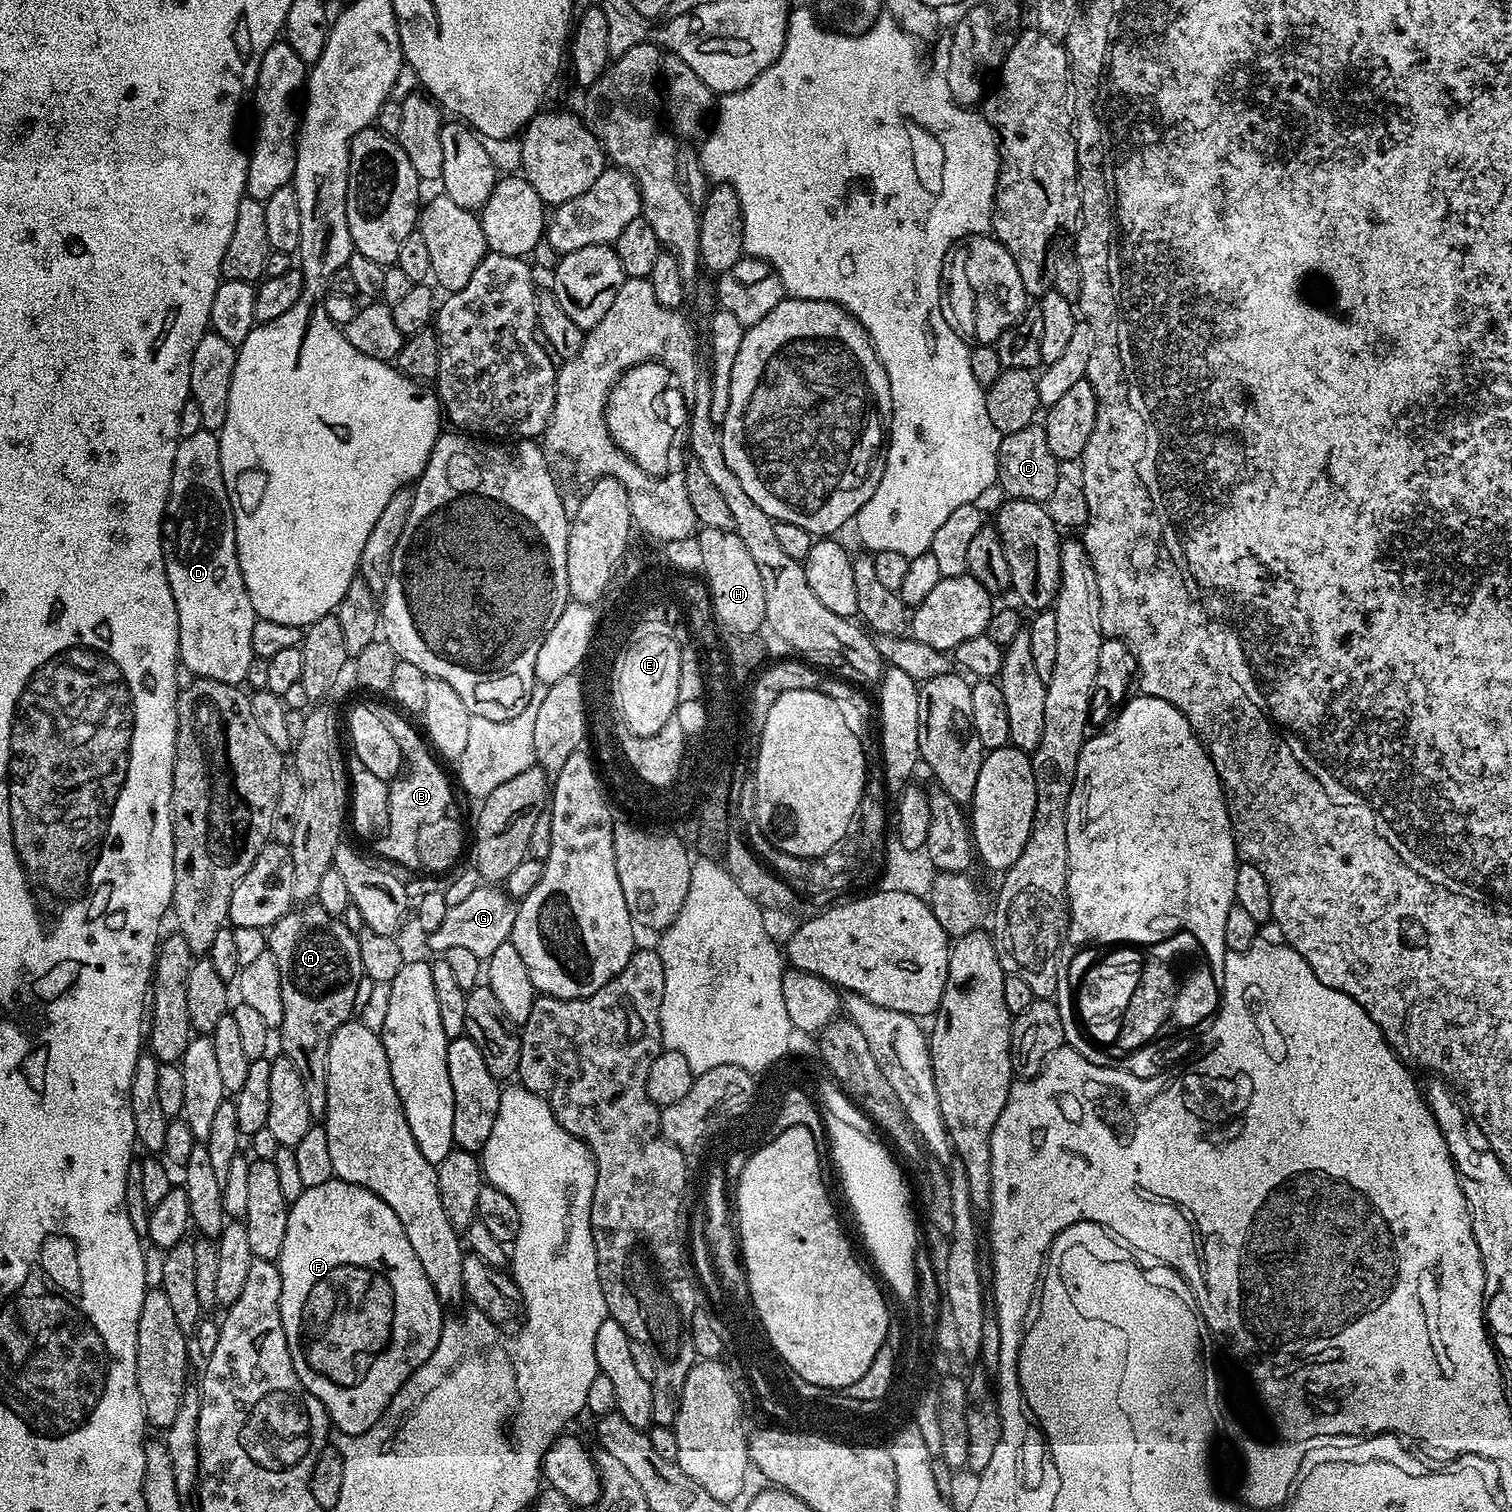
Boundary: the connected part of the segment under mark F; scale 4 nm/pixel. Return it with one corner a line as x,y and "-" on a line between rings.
333,1178
330,1182
322,1182
322,1186
305,1188
297,1200
291,1201
288,1209
286,1242
282,1242
282,1254
278,1263
282,1278
280,1317
282,1318
282,1330
286,1330
286,1346
294,1362
294,1374
298,1374
302,1386
306,1386
306,1390
310,1390
310,1394
314,1394
314,1398
322,1402
331,1427
337,1433
357,1436
370,1430
382,1418
382,1414
388,1408
388,1403
408,1381
410,1374
414,1374
414,1370
418,1370
418,1366
422,1366
426,1358
434,1354
434,1346
438,1346
440,1331
444,1329
446,1319
445,1309
422,1270
422,1262
418,1262
418,1254
414,1254
406,1238
406,1230
402,1230
402,1222
398,1222
398,1214
394,1214
394,1210
390,1210
390,1206
386,1206
386,1202
378,1198
378,1194
345,1180

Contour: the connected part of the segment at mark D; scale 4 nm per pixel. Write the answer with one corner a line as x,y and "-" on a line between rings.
201,430
183,437
174,454
174,470
170,478
170,490
168,491
168,510
164,517
164,561
166,562
166,578
170,582
170,590
174,594
174,606
178,610
178,630
180,631
179,663
190,666
193,677
201,680
213,680
214,682
226,682
237,686
246,681
246,670
250,670
252,655
252,643
250,637
254,635
254,622
258,619
254,606
250,602
250,594
244,585
242,570
236,553
236,527
234,526
234,514
230,506
230,498
226,490
226,482
222,478
222,458
220,457
220,437
215,432

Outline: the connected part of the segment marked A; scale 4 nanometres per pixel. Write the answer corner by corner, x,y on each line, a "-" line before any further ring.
308,902
293,907
266,932
266,951
274,954
278,978
282,982
279,1051
298,1066
302,1086
306,1086
306,1103
316,1118
328,1111
330,1038
334,1038
338,1026
353,1019
362,992
360,980
365,979
362,954
358,954
358,935
344,922
341,917
329,914
321,904

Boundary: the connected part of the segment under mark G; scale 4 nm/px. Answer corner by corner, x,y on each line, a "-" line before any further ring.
479,886
458,906
449,908
446,918
442,918
442,926
427,933
426,940
436,954
462,946
482,962
487,961
488,956
498,950
498,946
509,943
517,907
517,901
503,887

